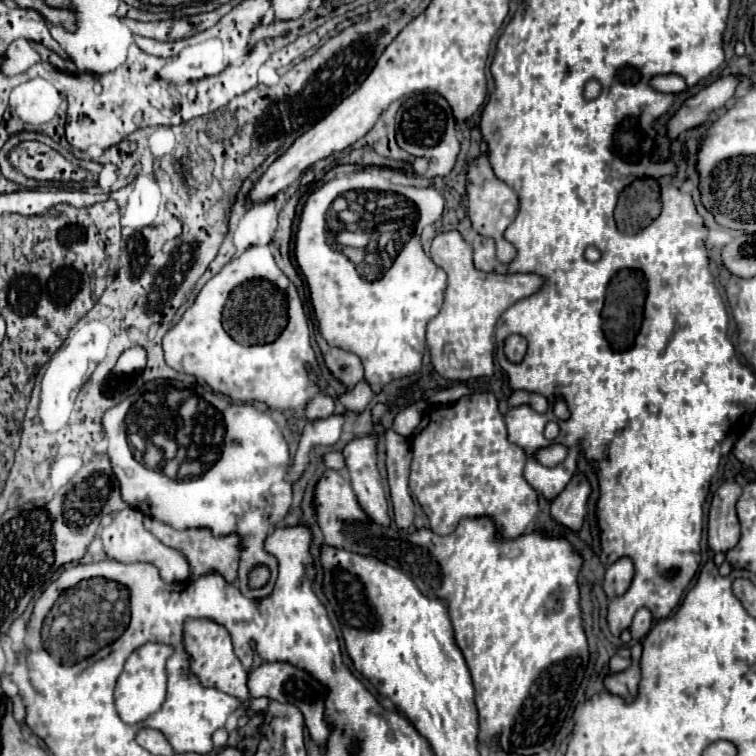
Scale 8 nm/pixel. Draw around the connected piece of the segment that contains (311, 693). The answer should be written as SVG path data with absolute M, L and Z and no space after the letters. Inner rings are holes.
M268 662L268 664L262 664L258 668L254 668L248 676L248 688L250 688L250 696L256 698L256 696L266 696L270 700L278 700L278 702L288 702L288 704L294 704L300 708L300 712L304 714L304 720L306 720L306 726L308 726L308 732L312 736L312 740L316 742L318 750L324 752L326 744L328 744L328 738L330 738L330 732L334 730L334 724L330 724L326 720L326 714L324 714L324 698L328 696L328 688L314 680L314 676L310 676L306 670L300 670L292 664L286 664L286 662Z

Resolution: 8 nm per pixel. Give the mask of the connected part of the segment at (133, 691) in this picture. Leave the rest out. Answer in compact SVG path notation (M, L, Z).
M162 644L162 656L158 656L158 652L156 652L152 662L146 660L146 652L140 648L126 664L124 672L118 678L116 690L114 690L116 710L126 724L136 724L136 722L146 720L150 714L154 714L162 706L164 696L166 696L166 670L164 670L166 660L168 660L168 644Z

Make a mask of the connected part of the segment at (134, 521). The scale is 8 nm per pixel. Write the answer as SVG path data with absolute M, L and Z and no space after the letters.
M124 508L120 512L114 512L112 522L108 526L104 526L104 530L102 530L102 542L104 542L104 552L108 558L120 560L120 562L150 562L160 570L160 576L168 584L186 582L192 574L186 556L182 556L182 552L178 552L176 548L170 548L170 546L162 544L158 538L154 538L144 528L144 524L140 520L140 512L136 508Z

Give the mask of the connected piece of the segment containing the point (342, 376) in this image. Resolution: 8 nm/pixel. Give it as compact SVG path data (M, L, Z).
M324 340L320 344L320 350L322 350L324 362L330 368L330 372L334 374L334 378L338 378L348 388L354 388L364 378L362 362L358 360L358 356L354 356L350 352L344 352L340 348L328 346Z

